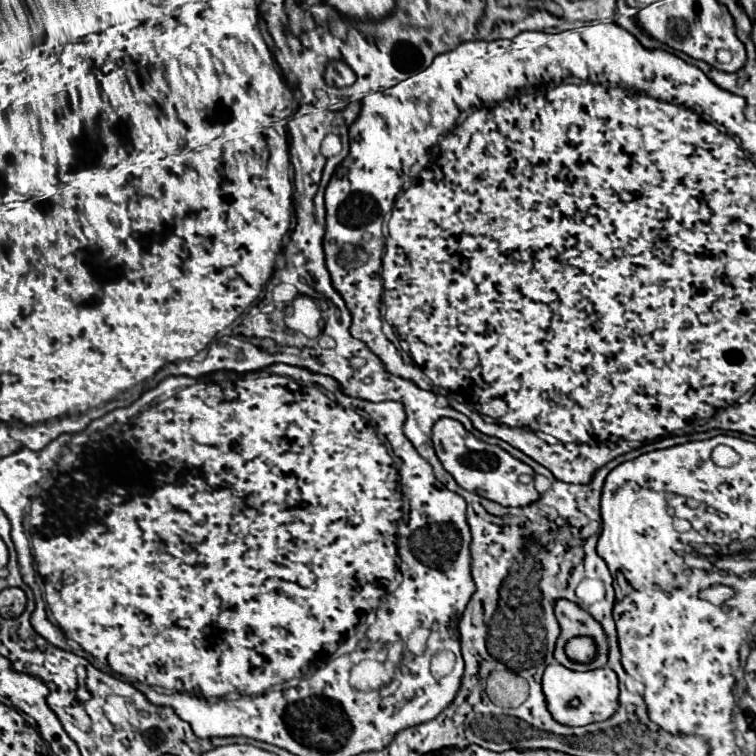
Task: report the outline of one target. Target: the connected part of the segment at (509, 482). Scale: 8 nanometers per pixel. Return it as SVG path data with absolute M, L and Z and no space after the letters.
M439 418L433 426L433 446L443 468L455 478L455 482L467 492L475 492L487 500L493 500L501 506L527 506L539 498L533 478L535 472L531 466L513 458L505 450L493 444L477 440L471 432L463 428L461 422L451 418Z

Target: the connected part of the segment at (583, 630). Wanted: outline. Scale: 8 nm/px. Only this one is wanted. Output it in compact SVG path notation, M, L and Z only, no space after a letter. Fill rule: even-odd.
M559 600L555 604L555 616L557 616L557 622L561 626L561 634L557 638L557 644L555 644L555 660L569 668L569 670L597 670L597 668L605 668L607 666L607 636L601 628L601 624L589 614L585 612L581 606L577 606L575 602L569 602L569 600ZM573 636L591 636L597 640L597 644L605 644L605 658L597 658L593 660L591 664L583 666L583 664L573 664L567 660L565 652L563 652L563 644L573 638Z

